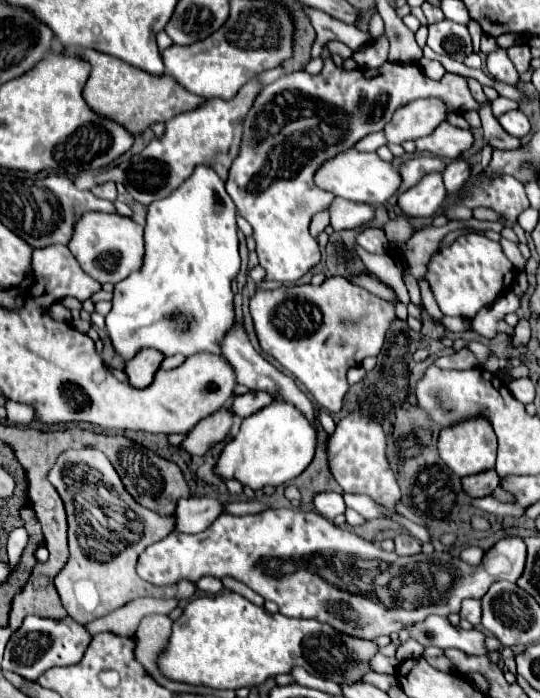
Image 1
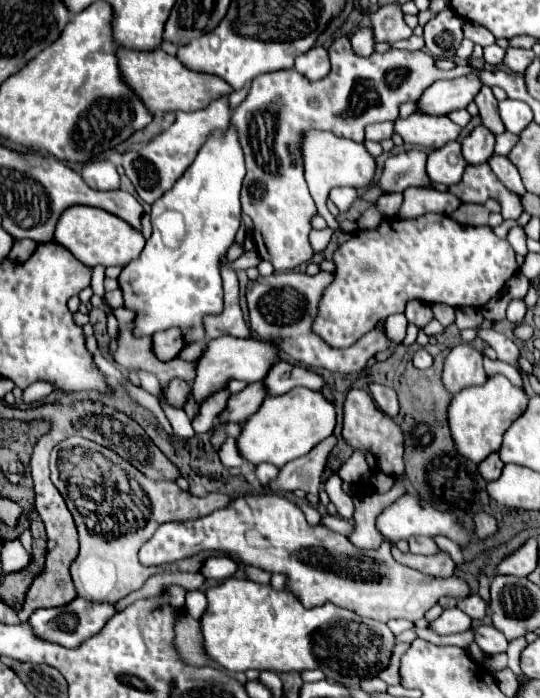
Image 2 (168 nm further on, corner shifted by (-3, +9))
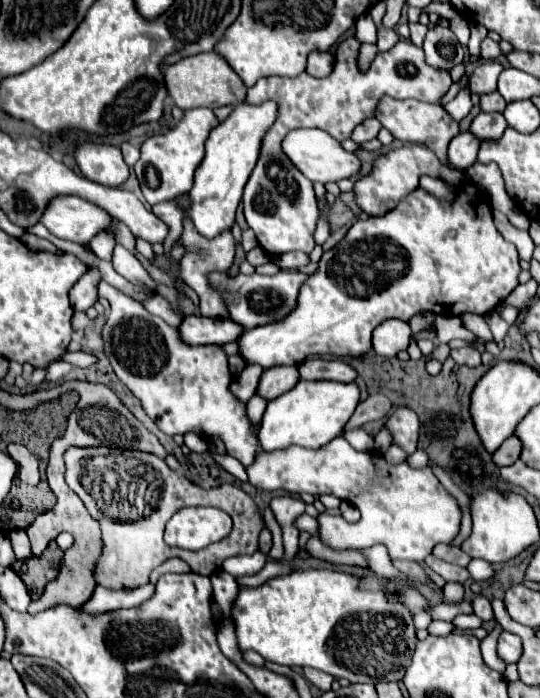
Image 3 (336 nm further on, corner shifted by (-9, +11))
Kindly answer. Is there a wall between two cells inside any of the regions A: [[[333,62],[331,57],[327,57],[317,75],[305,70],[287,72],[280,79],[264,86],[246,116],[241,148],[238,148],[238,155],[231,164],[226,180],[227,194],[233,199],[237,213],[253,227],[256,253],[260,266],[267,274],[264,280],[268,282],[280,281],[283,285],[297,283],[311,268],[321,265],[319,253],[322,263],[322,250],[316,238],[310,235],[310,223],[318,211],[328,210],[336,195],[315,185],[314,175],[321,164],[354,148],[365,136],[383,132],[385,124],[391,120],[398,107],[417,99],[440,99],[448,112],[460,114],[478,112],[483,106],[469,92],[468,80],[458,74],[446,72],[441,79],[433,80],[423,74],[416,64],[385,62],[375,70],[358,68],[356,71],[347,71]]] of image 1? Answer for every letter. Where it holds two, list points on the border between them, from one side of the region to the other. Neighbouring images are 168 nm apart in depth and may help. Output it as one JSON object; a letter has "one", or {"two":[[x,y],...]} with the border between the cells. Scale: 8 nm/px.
{"A":"one"}

